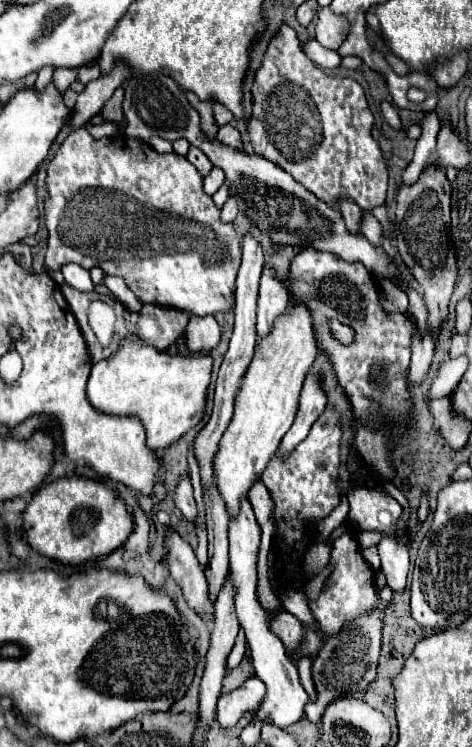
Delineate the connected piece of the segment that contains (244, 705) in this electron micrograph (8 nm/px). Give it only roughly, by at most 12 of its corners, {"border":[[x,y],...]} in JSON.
{"border":[[260,679],[222,693],[218,721],[232,727],[244,711],[254,711],[264,699]]}

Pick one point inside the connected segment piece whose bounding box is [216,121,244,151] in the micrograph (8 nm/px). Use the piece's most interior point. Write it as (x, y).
(229, 135)

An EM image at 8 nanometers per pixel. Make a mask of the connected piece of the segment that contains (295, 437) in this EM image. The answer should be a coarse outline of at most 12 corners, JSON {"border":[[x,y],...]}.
{"border":[[310,371],[296,419],[280,443],[286,457],[306,439],[328,399],[322,375]]}

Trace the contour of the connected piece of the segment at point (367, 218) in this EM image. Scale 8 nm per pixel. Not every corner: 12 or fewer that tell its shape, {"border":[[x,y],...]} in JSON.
{"border":[[371,210],[363,211],[361,234],[381,247],[382,227]]}

